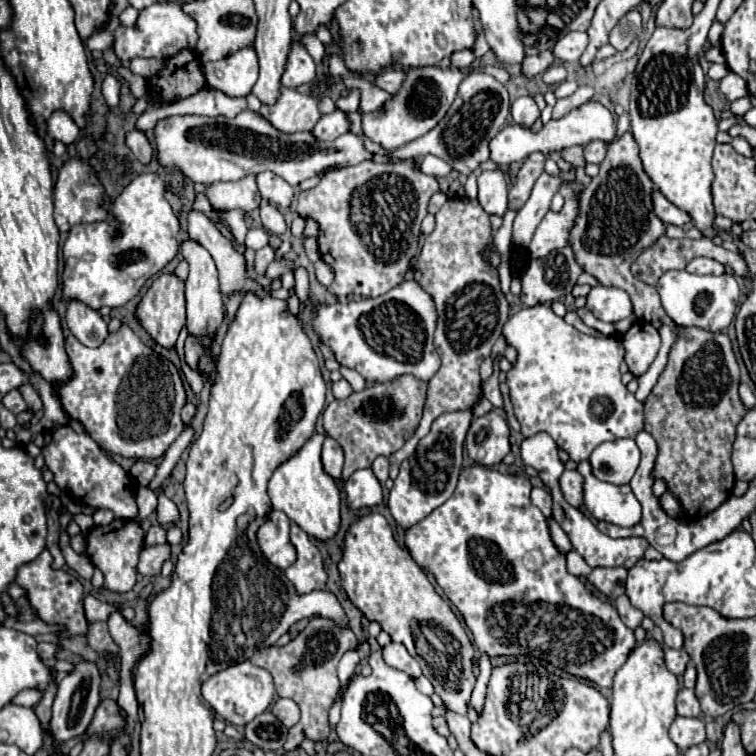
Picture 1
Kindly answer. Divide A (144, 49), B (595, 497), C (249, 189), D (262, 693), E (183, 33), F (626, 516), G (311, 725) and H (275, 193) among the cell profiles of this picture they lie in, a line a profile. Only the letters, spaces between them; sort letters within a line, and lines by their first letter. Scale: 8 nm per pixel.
A E
B F
C
D
G
H

